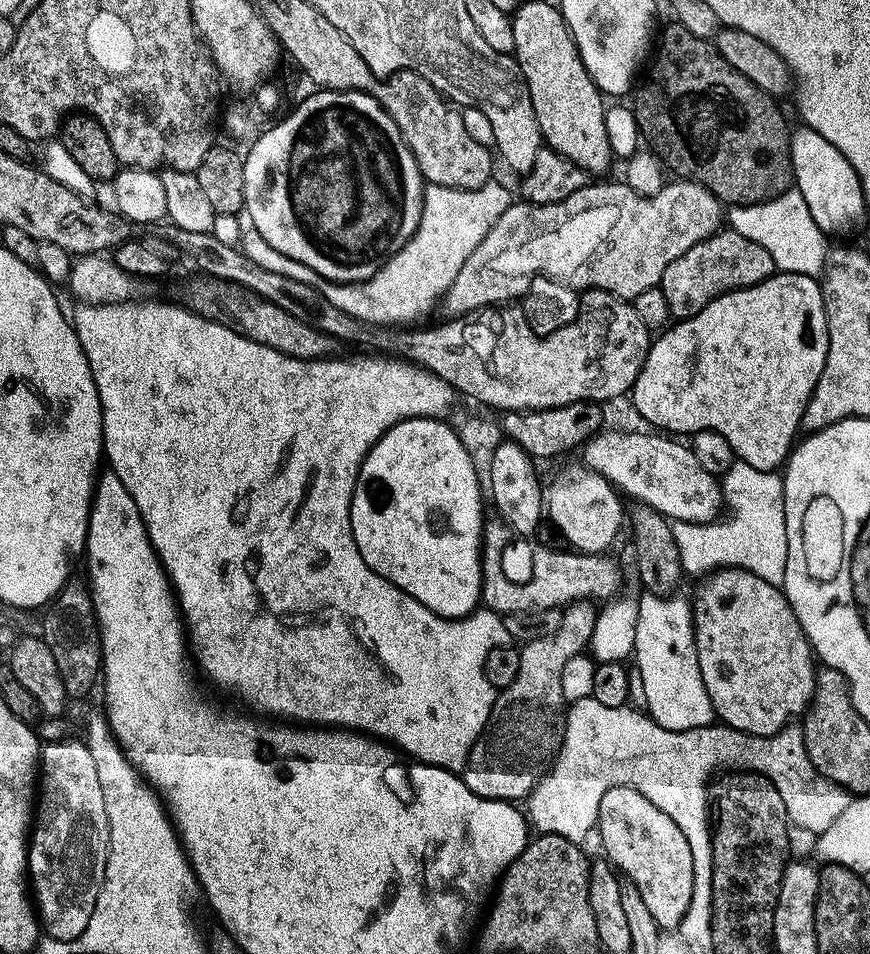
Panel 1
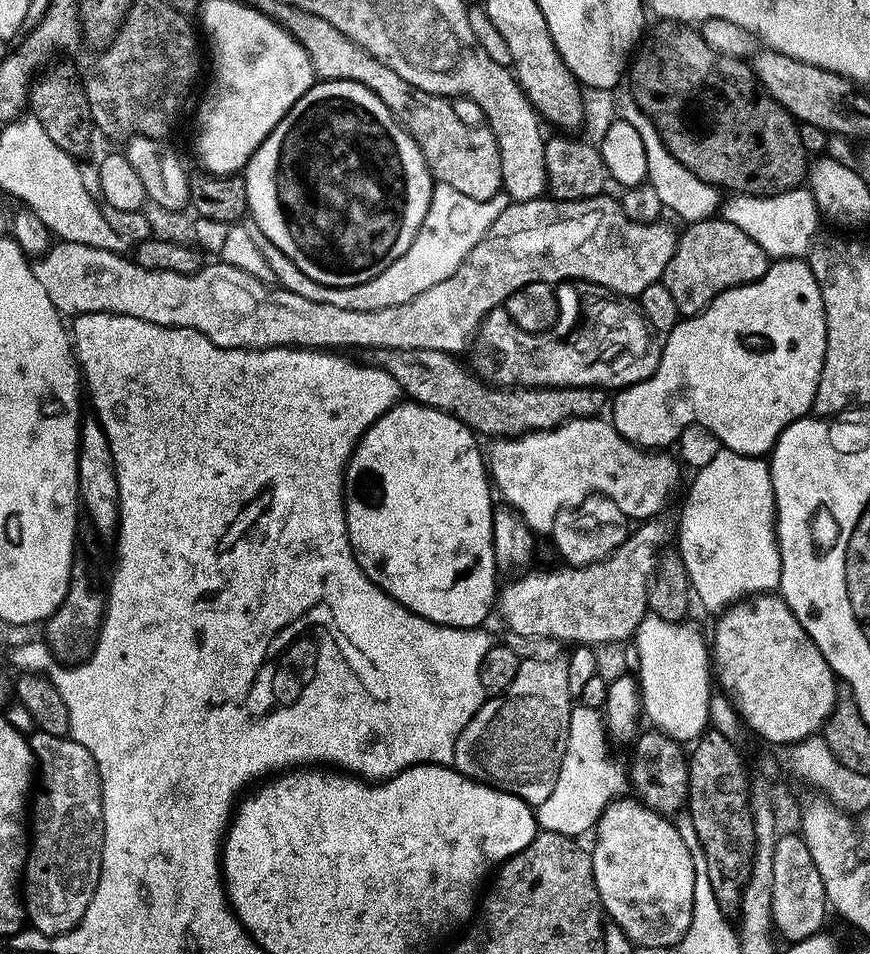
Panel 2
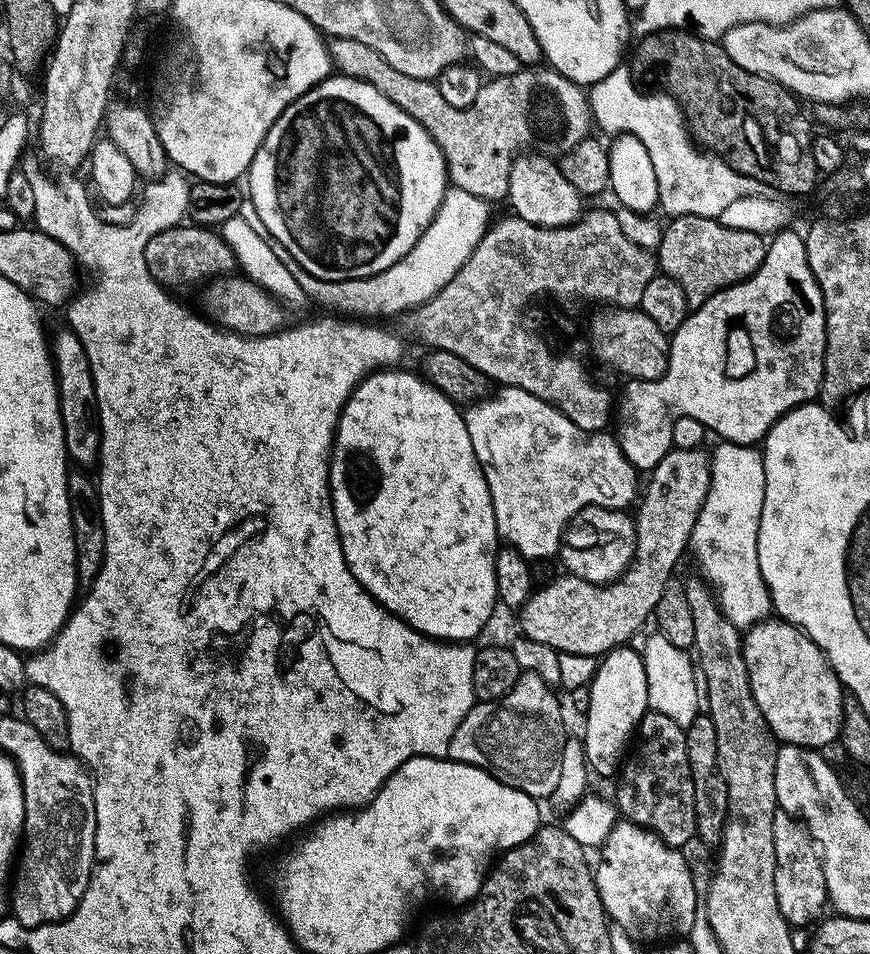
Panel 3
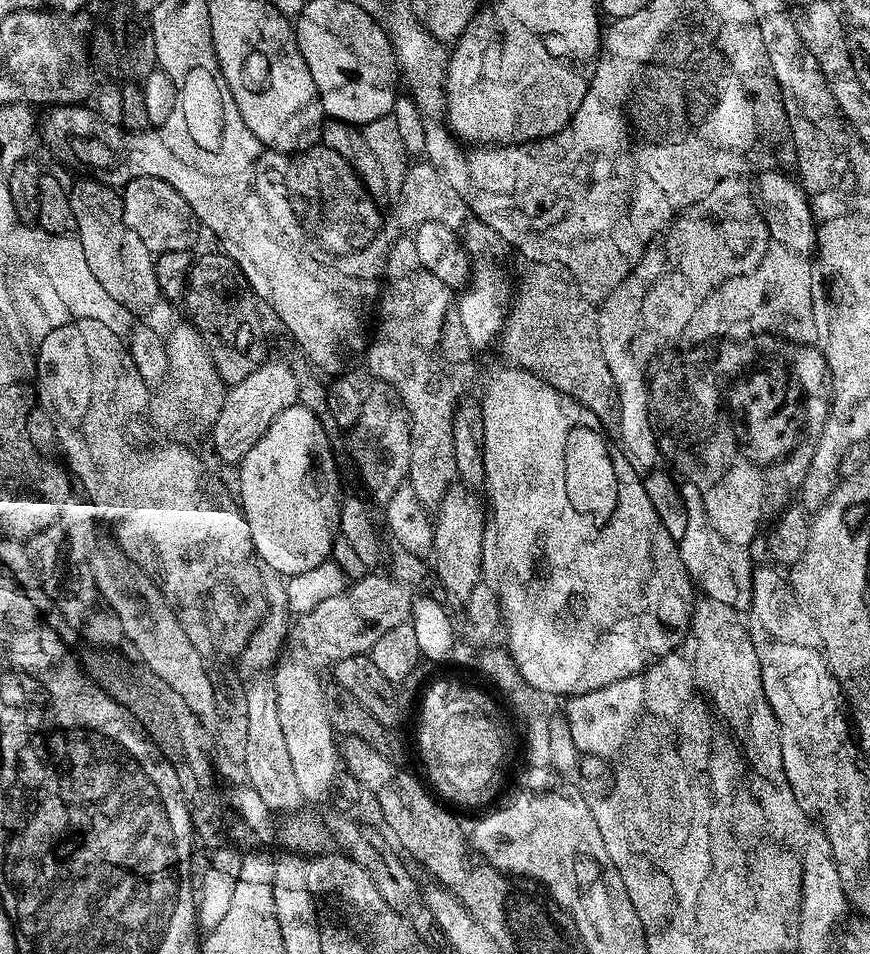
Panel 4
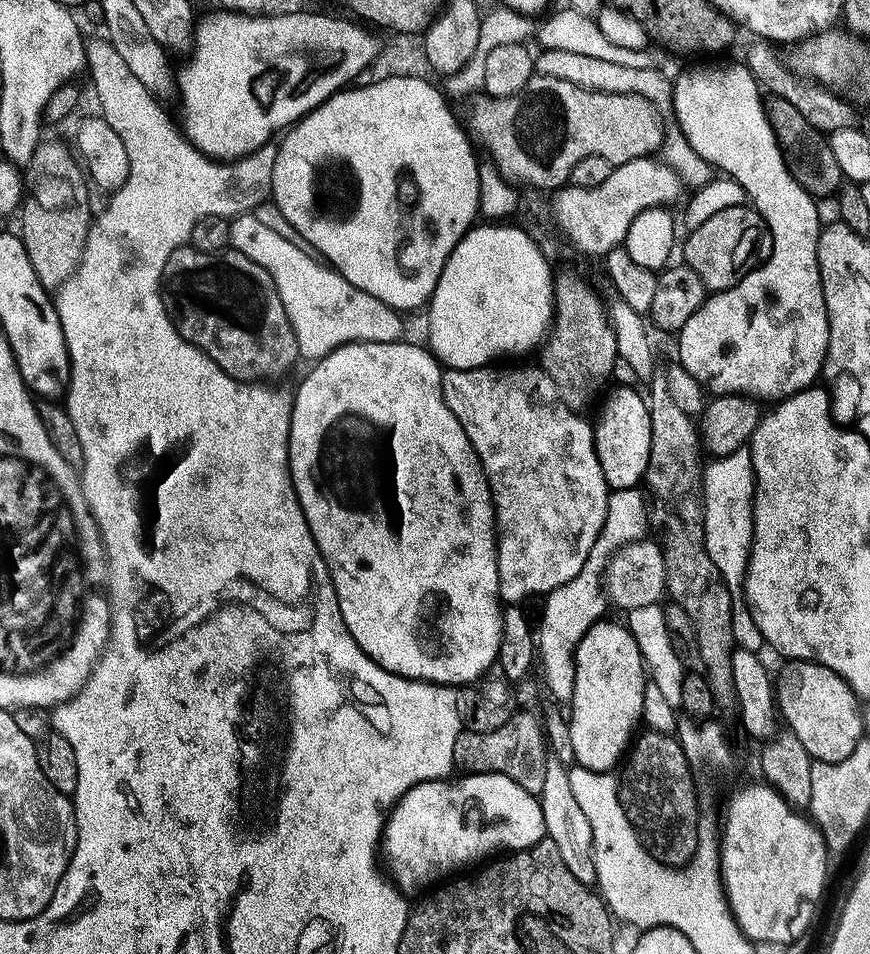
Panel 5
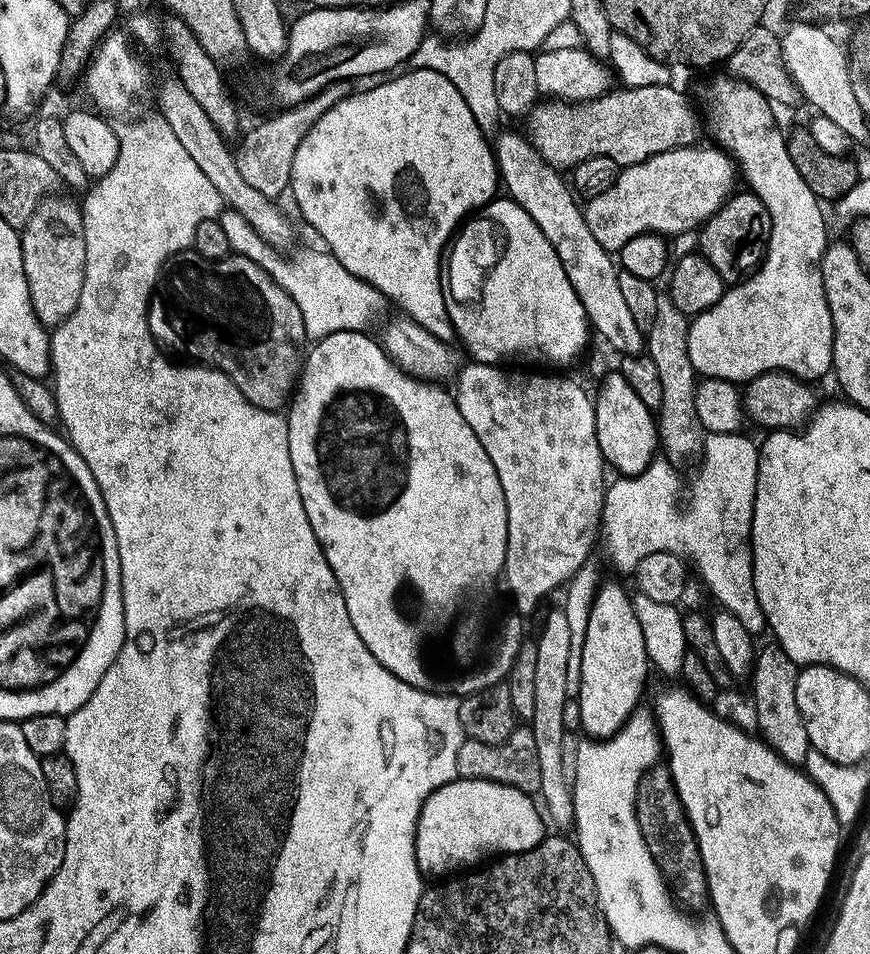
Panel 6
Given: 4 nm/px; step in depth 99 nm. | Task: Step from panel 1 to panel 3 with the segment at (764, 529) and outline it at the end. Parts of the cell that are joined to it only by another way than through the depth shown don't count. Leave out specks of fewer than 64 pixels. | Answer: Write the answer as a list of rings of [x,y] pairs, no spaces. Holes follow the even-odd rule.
[[[717,443],[716,449],[711,449],[712,477],[710,488],[706,494],[706,502],[696,519],[690,541],[691,555],[696,555],[699,575],[714,589],[716,601],[725,618],[741,630],[753,628],[761,620],[769,617],[773,611],[772,595],[764,585],[762,570],[758,562],[758,526],[762,518],[762,502],[766,494],[766,470],[764,469],[764,454],[759,447],[751,444]]]

